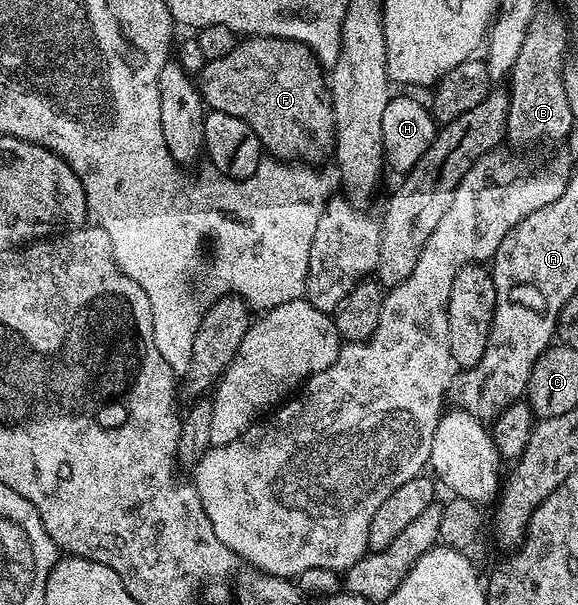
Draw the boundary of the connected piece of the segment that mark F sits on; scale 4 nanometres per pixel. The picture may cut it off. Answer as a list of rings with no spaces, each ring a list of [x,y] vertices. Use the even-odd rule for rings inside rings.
[[[255,36],[242,39],[231,50],[231,54],[223,54],[223,58],[210,60],[205,63],[203,70],[199,74],[199,87],[202,100],[205,101],[206,105],[208,105],[212,111],[231,114],[235,118],[247,122],[247,126],[251,126],[251,130],[255,130],[257,136],[269,136],[269,138],[273,138],[273,140],[269,140],[268,146],[264,149],[266,153],[270,152],[273,148],[277,148],[277,146],[283,146],[283,148],[289,148],[289,150],[291,150],[291,152],[283,150],[283,161],[300,162],[306,166],[320,165],[322,162],[325,162],[328,156],[330,159],[330,157],[334,155],[336,129],[333,123],[333,102],[329,95],[326,77],[323,75],[322,65],[318,64],[316,56],[313,55],[313,51],[309,49],[306,44],[300,44],[294,40],[280,40],[277,36]]]

